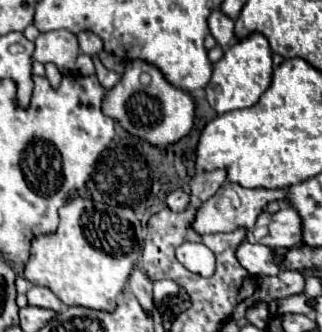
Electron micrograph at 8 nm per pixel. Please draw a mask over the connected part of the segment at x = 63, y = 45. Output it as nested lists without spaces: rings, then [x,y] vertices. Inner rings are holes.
[[[57,29],[53,33],[41,33],[35,39],[33,57],[41,63],[55,63],[61,73],[75,71],[75,59],[81,53],[77,37],[67,29]]]

